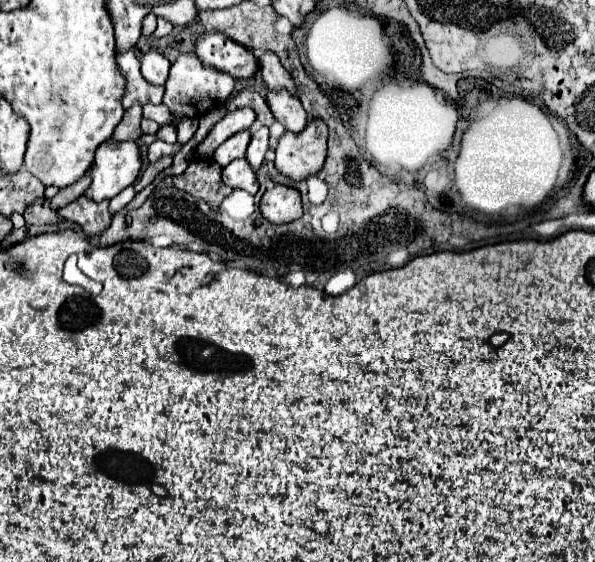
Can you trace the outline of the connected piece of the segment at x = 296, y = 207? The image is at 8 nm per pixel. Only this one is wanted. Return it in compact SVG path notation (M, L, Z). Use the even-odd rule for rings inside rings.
M274 184L264 192L260 210L262 210L262 216L274 224L286 224L286 222L298 220L302 216L300 192L292 186Z

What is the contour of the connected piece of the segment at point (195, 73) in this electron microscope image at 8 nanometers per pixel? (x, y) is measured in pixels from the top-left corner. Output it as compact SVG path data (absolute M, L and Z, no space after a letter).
M182 54L182 56L172 64L170 76L168 76L168 80L166 80L164 86L166 86L166 92L164 92L162 104L170 110L170 114L172 114L172 124L164 124L154 135L142 134L139 141L147 146L150 145L150 142L154 142L154 140L164 140L164 142L168 142L168 144L176 142L176 138L178 138L178 122L184 120L184 118L202 116L204 112L208 112L208 110L214 108L216 104L226 102L228 96L230 96L232 90L234 90L234 78L206 68L206 66L196 58L196 54Z

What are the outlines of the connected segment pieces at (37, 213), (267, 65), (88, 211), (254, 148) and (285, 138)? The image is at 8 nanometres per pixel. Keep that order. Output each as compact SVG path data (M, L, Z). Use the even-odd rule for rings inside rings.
M46 196L28 204L28 208L24 210L24 218L26 218L26 224L56 224L58 222L58 214L50 206L50 200Z
M264 52L258 58L258 62L260 62L260 76L268 84L268 88L272 88L272 90L288 88L292 94L296 94L294 80L290 80L290 74L284 70L284 66L280 64L280 60L274 52Z
M82 194L78 200L70 202L68 206L60 208L58 214L66 220L80 224L88 236L94 236L94 234L102 232L104 228L108 228L110 220L112 220L112 214L108 212L108 200L98 204L98 202L90 200L86 194Z
M262 126L258 132L252 134L252 140L250 140L250 146L246 152L246 160L254 170L258 170L260 164L264 162L266 150L268 150L268 128Z
M320 118L310 120L310 124L298 134L284 132L276 148L276 168L296 182L316 174L326 158L326 138L328 128Z

